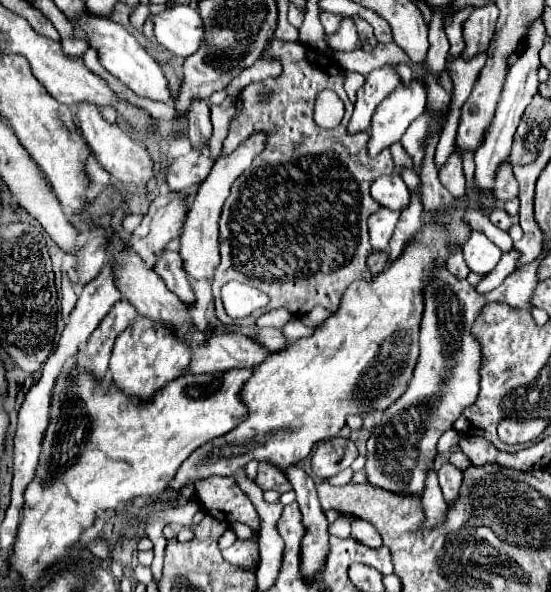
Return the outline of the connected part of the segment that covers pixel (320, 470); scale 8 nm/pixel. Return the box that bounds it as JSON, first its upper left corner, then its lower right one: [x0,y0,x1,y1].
[312,437,358,479]

